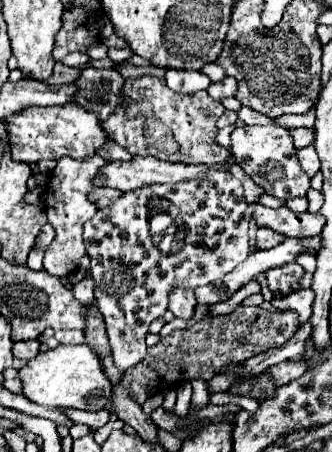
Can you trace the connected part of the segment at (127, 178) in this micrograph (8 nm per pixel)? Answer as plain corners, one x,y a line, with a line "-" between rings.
132,157
130,161
106,161
98,177
94,177
94,185
132,191
152,183
178,183
206,177
208,169
202,165
168,163
156,157

